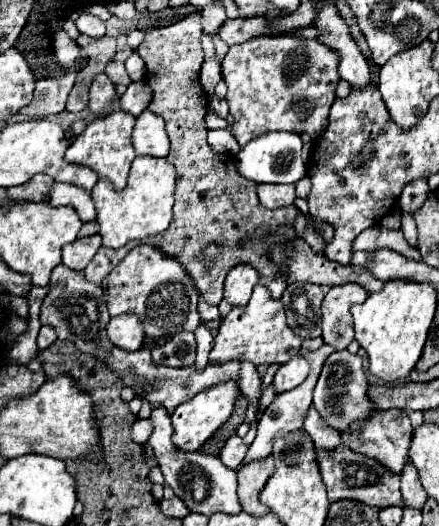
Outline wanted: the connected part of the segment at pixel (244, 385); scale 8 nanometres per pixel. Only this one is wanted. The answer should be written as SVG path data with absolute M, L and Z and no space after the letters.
M241 363L241 395L247 399L249 405L257 407L257 419L263 415L259 409L259 397L261 397L261 377L257 375L255 365L251 363Z

